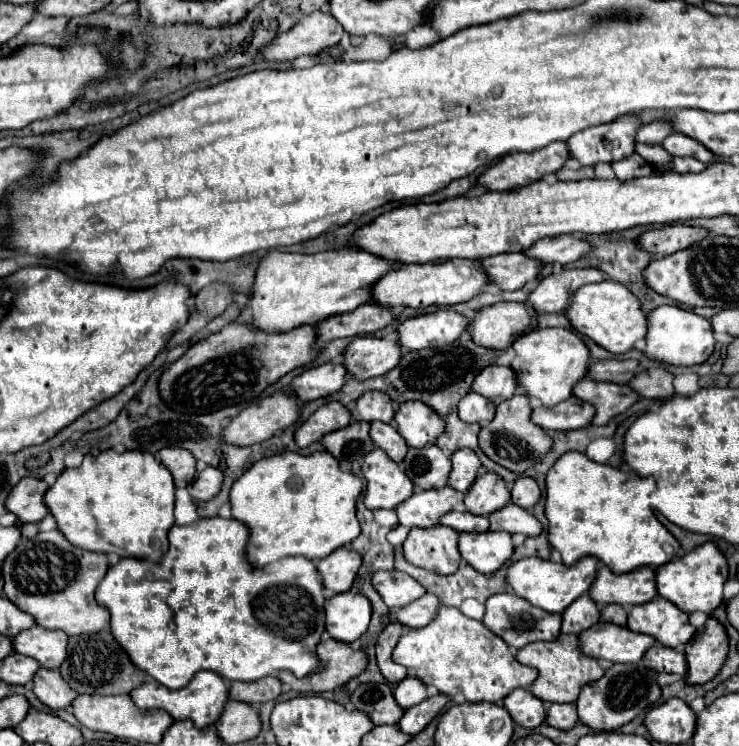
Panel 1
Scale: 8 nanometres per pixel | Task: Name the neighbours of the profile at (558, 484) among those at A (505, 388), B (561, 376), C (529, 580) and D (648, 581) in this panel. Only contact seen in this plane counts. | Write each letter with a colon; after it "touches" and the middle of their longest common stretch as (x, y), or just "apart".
A: apart
B: apart
C: touches (580, 558)
D: touches (627, 571)

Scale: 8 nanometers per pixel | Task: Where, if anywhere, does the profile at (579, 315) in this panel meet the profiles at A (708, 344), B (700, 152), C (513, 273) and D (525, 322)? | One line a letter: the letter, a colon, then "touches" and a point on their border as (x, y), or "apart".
A: touches (647, 327)
B: apart
C: apart
D: apart

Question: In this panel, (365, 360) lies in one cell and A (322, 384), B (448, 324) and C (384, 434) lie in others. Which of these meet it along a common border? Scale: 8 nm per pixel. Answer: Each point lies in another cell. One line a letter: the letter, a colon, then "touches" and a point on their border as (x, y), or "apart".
A: touches (345, 366)
B: touches (400, 345)
C: apart

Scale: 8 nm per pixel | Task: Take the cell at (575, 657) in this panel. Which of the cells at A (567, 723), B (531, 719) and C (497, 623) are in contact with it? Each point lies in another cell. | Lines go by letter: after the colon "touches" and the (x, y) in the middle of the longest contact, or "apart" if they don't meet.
A: touches (560, 702)
B: touches (536, 696)
C: touches (540, 641)

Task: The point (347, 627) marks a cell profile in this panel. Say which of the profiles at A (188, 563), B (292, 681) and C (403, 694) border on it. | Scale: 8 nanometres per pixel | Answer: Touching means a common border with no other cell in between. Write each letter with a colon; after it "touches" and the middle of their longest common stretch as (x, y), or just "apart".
A: touches (325, 615)
B: touches (343, 641)
C: apart

